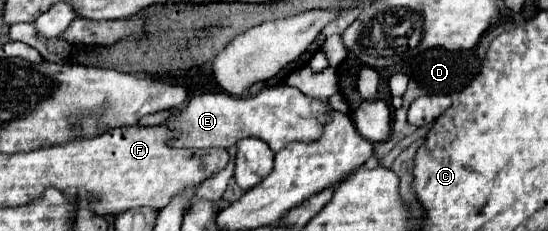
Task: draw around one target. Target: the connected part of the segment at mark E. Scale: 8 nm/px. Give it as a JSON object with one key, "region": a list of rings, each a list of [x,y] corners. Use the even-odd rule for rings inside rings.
{"region":[[[290,85],[266,87],[258,95],[252,97],[232,97],[228,93],[204,93],[190,99],[186,109],[178,111],[174,119],[166,125],[180,131],[180,137],[172,141],[174,147],[194,147],[194,149],[210,149],[222,147],[228,149],[236,145],[240,139],[256,137],[270,145],[274,153],[286,147],[292,141],[314,143],[322,135],[322,127],[328,121],[330,107],[320,103],[318,99],[310,99],[302,95],[302,91]]]}

